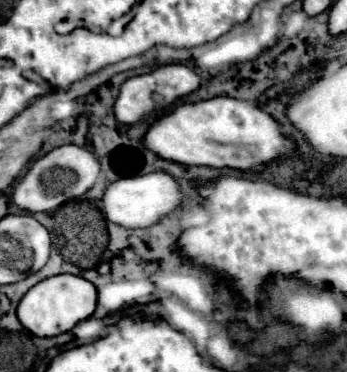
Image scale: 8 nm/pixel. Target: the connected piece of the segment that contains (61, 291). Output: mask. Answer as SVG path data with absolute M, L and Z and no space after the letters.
M54 275L34 285L18 305L20 323L38 337L56 337L88 319L96 309L96 289L90 281L76 275Z

